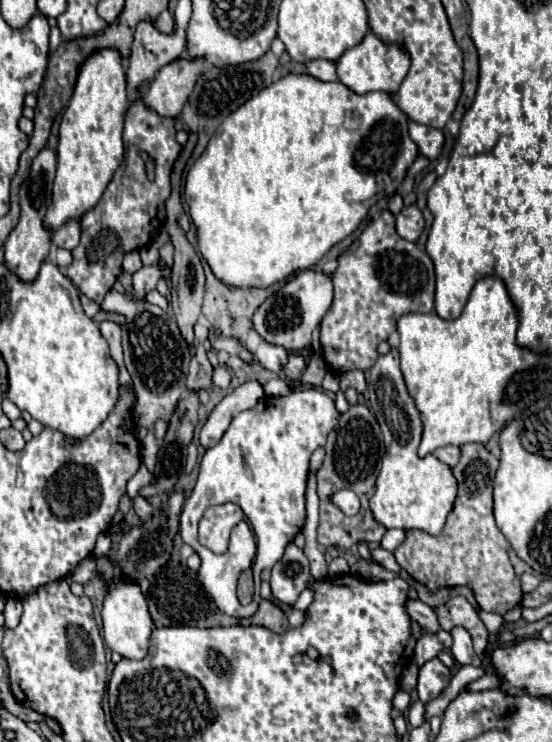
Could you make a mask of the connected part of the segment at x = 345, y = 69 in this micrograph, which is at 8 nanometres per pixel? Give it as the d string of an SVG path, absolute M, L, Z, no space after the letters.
M372 31L366 33L366 37L350 47L348 51L344 51L344 55L336 61L338 65L338 81L344 83L346 87L350 87L356 93L370 93L370 91L388 91L388 93L396 93L404 75L408 73L410 67L410 59L408 59L408 51L404 51L402 43L388 43L382 41L378 35L374 35Z

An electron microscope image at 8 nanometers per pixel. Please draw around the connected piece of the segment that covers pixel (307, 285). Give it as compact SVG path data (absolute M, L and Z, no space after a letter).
M306 269L294 275L284 287L272 293L254 313L254 329L274 345L282 345L286 351L300 351L312 345L312 331L320 325L322 317L332 305L334 283L332 275Z

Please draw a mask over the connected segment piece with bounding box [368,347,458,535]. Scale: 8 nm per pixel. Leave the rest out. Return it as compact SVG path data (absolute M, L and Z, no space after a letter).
M392 347L384 357L380 355L370 369L368 399L386 443L386 455L376 479L376 493L370 499L374 518L388 529L422 529L430 535L438 535L454 507L458 483L452 467L440 463L434 455L418 457L418 443L424 425L420 411L416 411L416 403L412 403L412 395L408 395L408 387L400 371L400 353L396 347Z

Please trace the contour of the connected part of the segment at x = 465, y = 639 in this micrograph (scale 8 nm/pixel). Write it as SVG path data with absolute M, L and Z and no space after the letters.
M454 627L450 631L452 635L452 655L460 665L474 665L480 667L480 657L474 653L472 649L472 639L468 635L468 631L464 631L464 627Z

